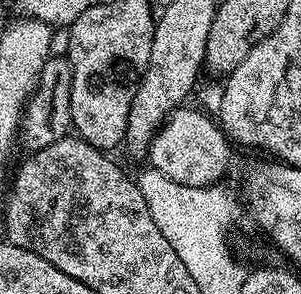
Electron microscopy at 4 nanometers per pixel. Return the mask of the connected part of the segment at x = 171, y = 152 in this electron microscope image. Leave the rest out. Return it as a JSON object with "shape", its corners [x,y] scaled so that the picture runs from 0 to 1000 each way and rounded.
{"shape":[[[581,371],[555,398],[498,490],[492,561],[538,602],[601,629],[724,629],[734,602],[764,575],[771,493],[751,452],[718,422],[714,401],[694,381],[658,371]]]}

